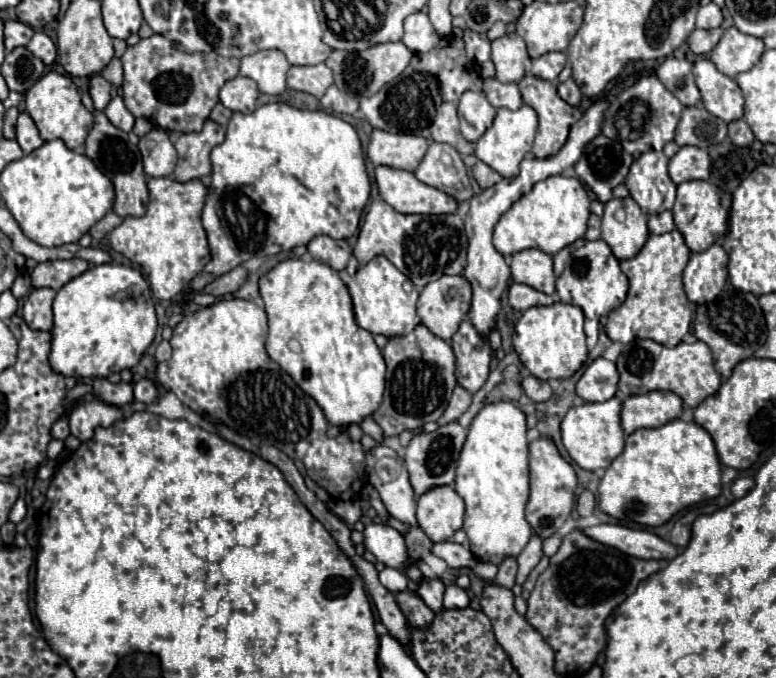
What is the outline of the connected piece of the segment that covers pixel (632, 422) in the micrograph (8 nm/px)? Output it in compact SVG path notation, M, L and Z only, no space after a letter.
M651 391L645 395L633 395L623 401L621 427L627 435L637 429L661 427L683 413L683 399L673 391Z

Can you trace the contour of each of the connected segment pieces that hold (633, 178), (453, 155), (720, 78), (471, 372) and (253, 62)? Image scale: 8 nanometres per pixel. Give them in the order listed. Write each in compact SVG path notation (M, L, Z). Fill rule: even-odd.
M647 151L637 157L629 169L625 187L647 215L667 211L675 203L675 183L667 175L663 151Z
M431 143L427 155L415 171L415 177L421 183L447 193L459 205L473 197L473 187L467 169L461 161L461 155L451 145Z
M699 59L693 63L693 77L701 91L703 105L711 115L717 115L725 123L743 117L743 93L735 79L723 75L713 61Z
M465 319L459 327L459 331L451 339L455 357L457 357L457 369L455 377L461 387L465 387L469 393L477 393L491 371L491 343L489 337L481 335L469 319Z
M259 51L255 55L241 59L241 75L251 77L261 93L279 95L287 89L285 75L289 71L289 61L281 51Z

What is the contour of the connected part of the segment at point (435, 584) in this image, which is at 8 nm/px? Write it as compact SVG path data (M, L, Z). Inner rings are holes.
M423 579L423 583L417 589L419 597L425 601L425 605L433 611L433 613L441 613L443 609L443 593L445 593L445 585L439 579L427 581Z

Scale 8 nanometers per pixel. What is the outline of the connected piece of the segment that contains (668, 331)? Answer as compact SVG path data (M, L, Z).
M673 229L669 233L661 233L661 235L649 235L647 243L643 245L643 249L631 257L621 261L621 271L627 275L629 279L629 293L623 305L619 305L617 309L613 309L607 317L607 335L613 341L621 341L621 343L631 343L633 339L651 339L655 343L661 343L665 347L675 347L683 335L689 331L689 323L691 323L691 309L687 307L687 297L683 291L683 283L681 283L681 275L685 269L685 263L689 261L691 251L687 249L683 235Z

